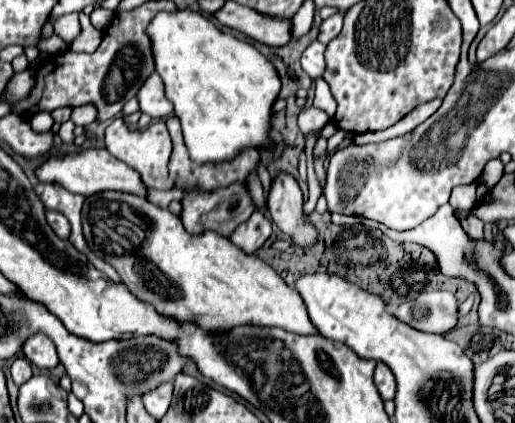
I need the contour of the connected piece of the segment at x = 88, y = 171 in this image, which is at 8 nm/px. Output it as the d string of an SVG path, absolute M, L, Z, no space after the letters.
M87 148L73 154L53 154L51 158L45 160L45 164L41 164L35 170L35 176L41 184L53 182L81 196L91 196L93 192L103 192L103 190L121 190L121 192L133 192L137 196L145 196L145 184L141 184L137 172L133 172L133 168L129 170L127 164L113 158L105 148Z

